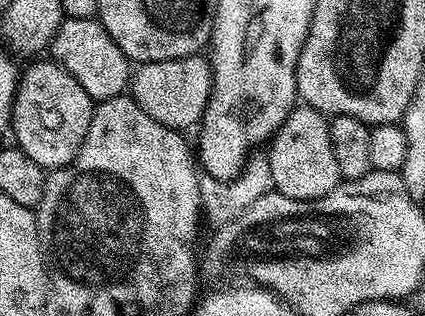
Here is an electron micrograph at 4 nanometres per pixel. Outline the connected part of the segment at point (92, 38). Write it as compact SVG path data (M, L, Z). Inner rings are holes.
M64 18L62 25L60 25L53 37L49 55L54 62L65 69L65 73L69 73L69 77L73 77L73 81L77 81L77 85L81 85L81 89L85 89L85 93L89 93L92 101L112 99L128 90L133 74L132 64L125 57L125 53L121 53L117 41L113 41L113 37L109 37L109 33L103 27L103 24L99 22L98 18Z

